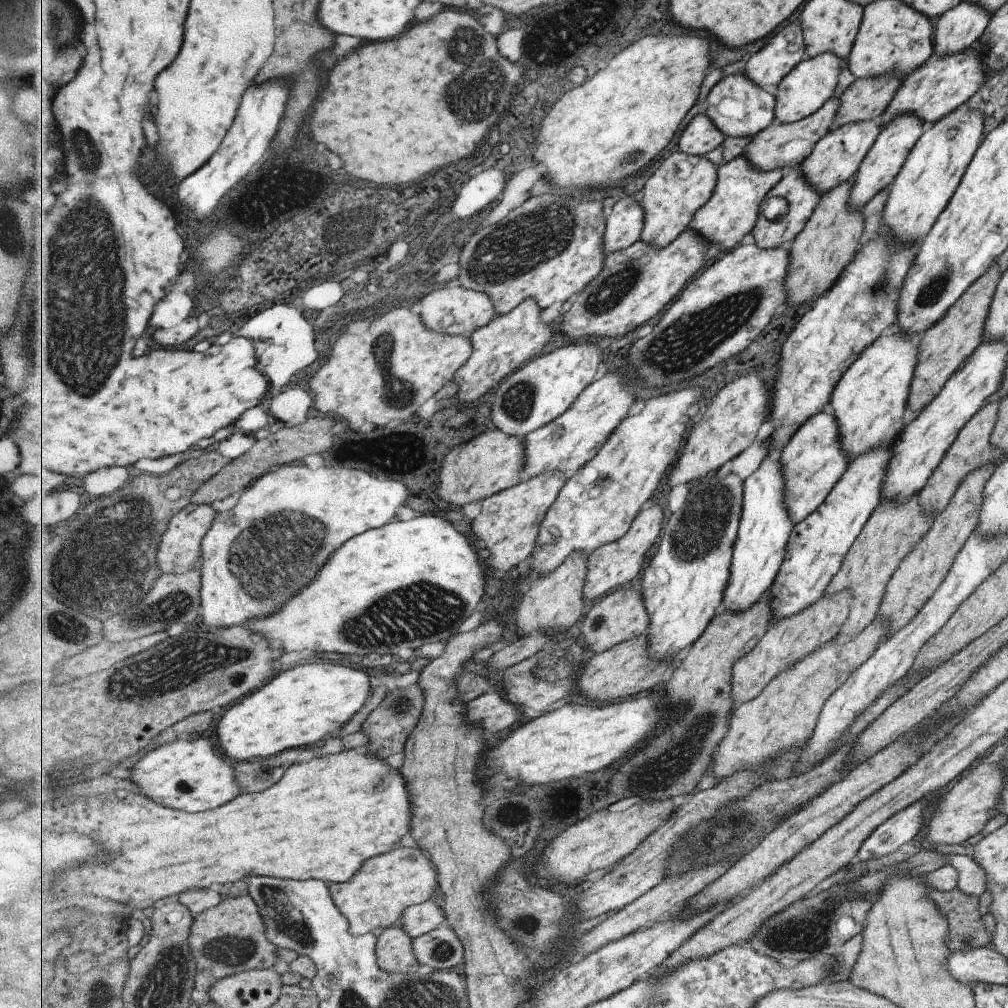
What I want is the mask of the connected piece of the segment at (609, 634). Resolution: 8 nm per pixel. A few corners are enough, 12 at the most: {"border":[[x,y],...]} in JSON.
{"border":[[642,587],[590,605],[581,641],[594,654],[646,635]]}

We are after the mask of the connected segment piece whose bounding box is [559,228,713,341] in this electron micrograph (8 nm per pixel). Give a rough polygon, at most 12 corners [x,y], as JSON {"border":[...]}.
{"border":[[690,228],[638,241],[561,318],[572,341],[610,340],[656,318],[704,268]]}

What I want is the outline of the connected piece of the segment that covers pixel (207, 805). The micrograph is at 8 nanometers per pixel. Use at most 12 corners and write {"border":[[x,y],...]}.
{"border":[[206,738],[144,755],[129,780],[173,809],[244,794],[238,766]]}

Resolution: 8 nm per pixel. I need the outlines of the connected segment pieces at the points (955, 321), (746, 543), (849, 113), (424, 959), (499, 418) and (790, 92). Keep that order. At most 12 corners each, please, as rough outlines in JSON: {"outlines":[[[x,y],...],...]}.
{"outlines":[[[994,263],[918,338],[907,413],[930,404],[978,348]],[[783,451],[745,482],[722,612],[771,595],[795,520]],[[903,78],[856,79],[829,132],[879,120]],[[448,922],[415,939],[421,964],[437,972],[467,958]],[[570,344],[498,386],[496,428],[526,438],[595,382],[602,350]],[[800,62],[776,89],[776,122],[795,123],[834,94],[846,62]]]}

